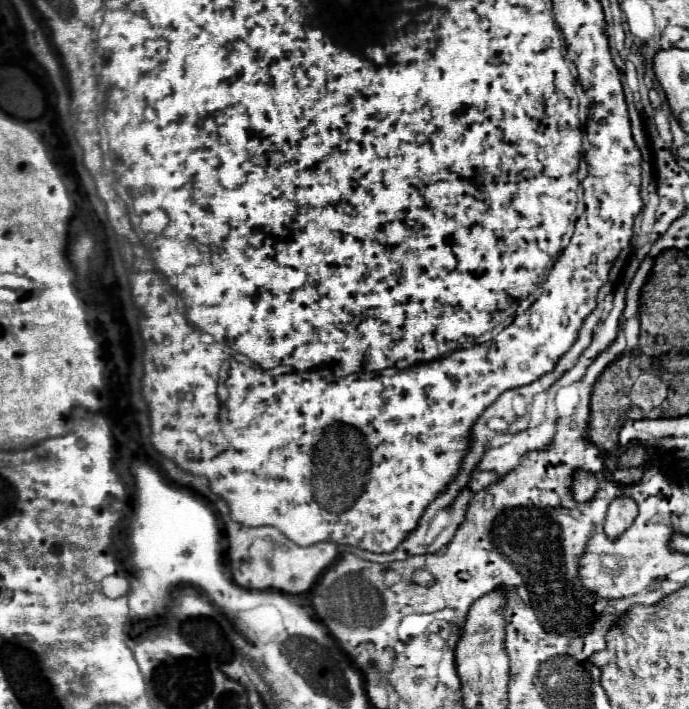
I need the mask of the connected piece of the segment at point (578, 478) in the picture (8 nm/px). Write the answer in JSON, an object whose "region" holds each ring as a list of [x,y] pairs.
{"region":[[[578,470],[574,474],[574,486],[572,486],[572,496],[576,502],[586,502],[592,500],[598,490],[598,480],[592,472],[588,470]]]}

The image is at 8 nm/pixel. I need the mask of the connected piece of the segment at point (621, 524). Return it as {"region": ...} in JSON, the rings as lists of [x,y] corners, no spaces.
{"region":[[[626,496],[616,498],[608,508],[608,516],[606,516],[606,524],[604,524],[606,536],[610,540],[620,538],[636,516],[638,516],[638,508],[632,498],[626,498]]]}

